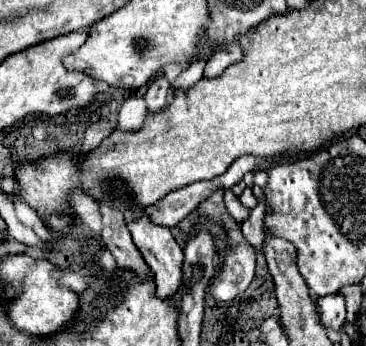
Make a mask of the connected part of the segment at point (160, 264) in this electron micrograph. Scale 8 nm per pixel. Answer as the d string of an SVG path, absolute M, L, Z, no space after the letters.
M146 212L138 214L136 218L132 218L126 226L128 226L128 230L130 230L132 238L134 238L136 248L140 250L142 258L146 260L146 264L150 266L150 270L152 270L152 274L154 274L158 298L168 298L168 296L172 296L172 294L180 288L180 282L182 282L182 258L184 258L184 256L182 256L180 244L174 240L170 228L154 224Z

